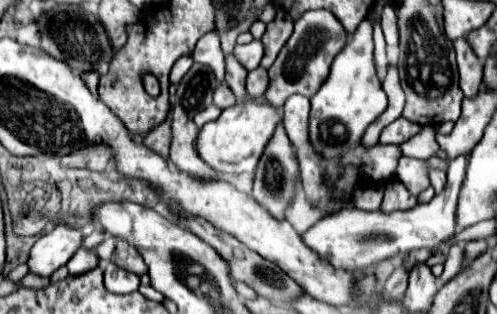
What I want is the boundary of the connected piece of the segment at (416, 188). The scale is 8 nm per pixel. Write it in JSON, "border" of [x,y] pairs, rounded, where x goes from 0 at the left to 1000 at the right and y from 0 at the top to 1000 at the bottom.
{"border":[[[819,497],[803,503],[795,554],[799,554],[799,567],[811,567],[811,586],[819,592],[819,605],[831,624],[843,624],[863,592],[863,561],[855,548],[859,529],[899,535],[899,510],[887,510],[875,497],[863,510],[835,510],[835,503],[819,503]]]}

